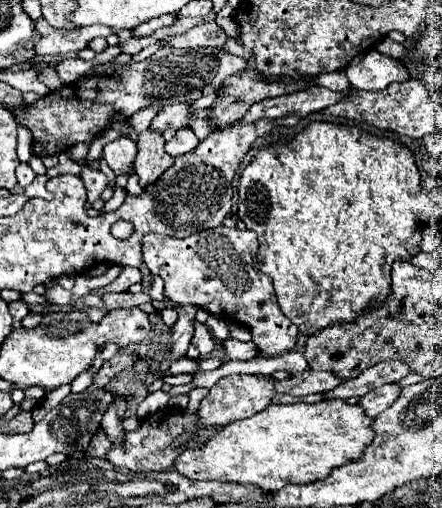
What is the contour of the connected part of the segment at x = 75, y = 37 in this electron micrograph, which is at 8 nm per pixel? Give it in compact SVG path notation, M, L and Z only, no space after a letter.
M46 18L36 20L36 30L40 32L40 42L36 44L36 54L66 54L70 50L84 50L88 42L96 36L110 36L112 30L108 26L86 26L86 28L74 28L74 30L56 30L52 28Z

